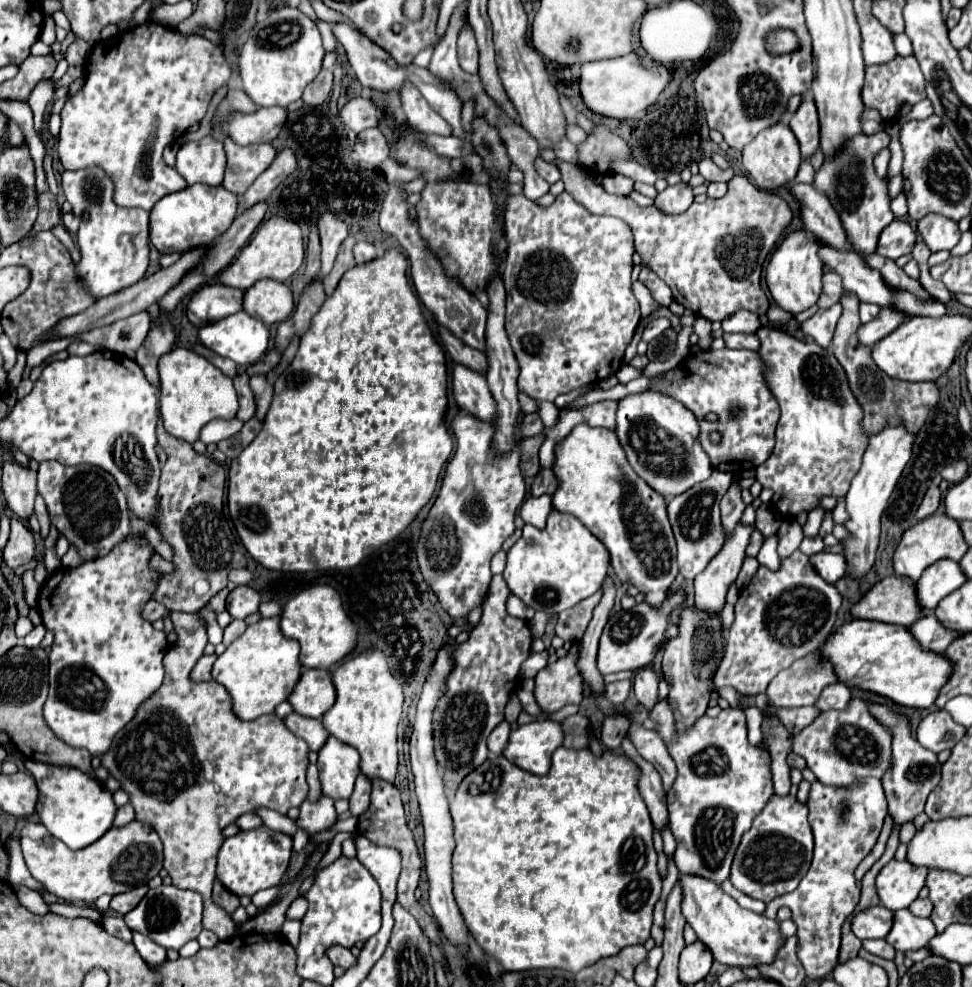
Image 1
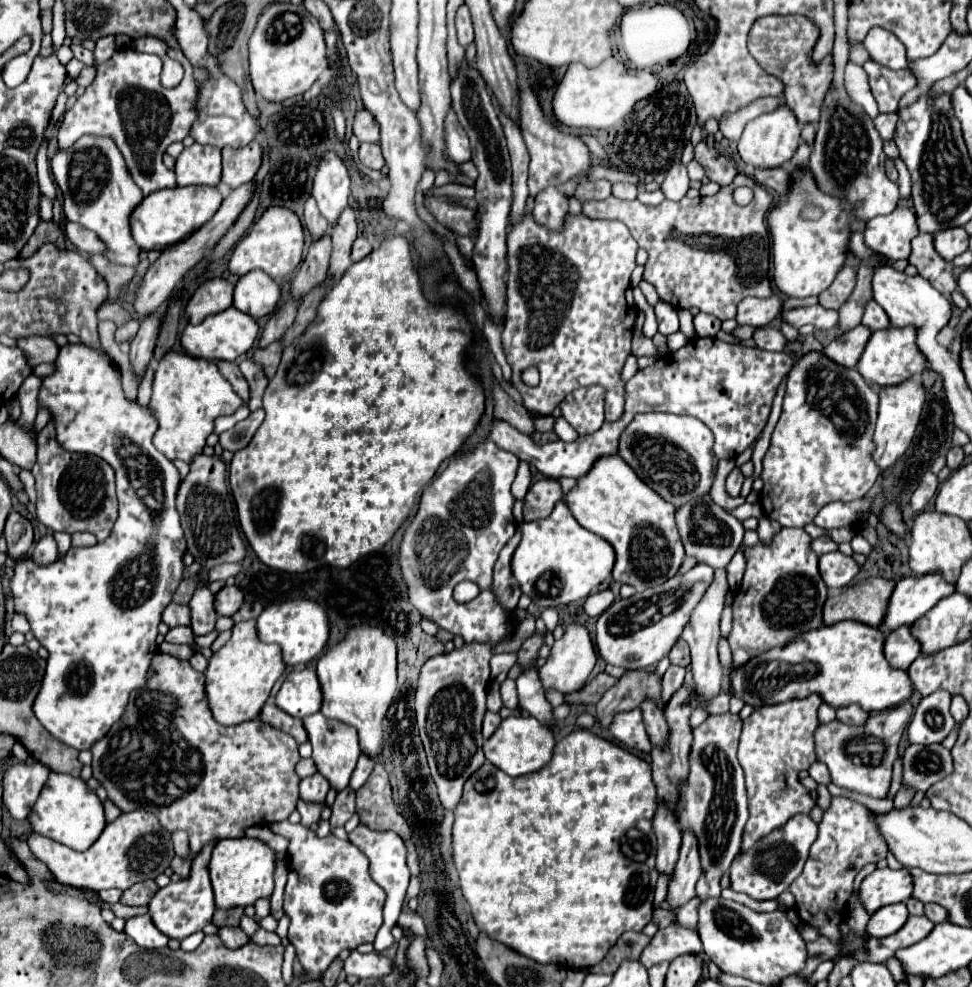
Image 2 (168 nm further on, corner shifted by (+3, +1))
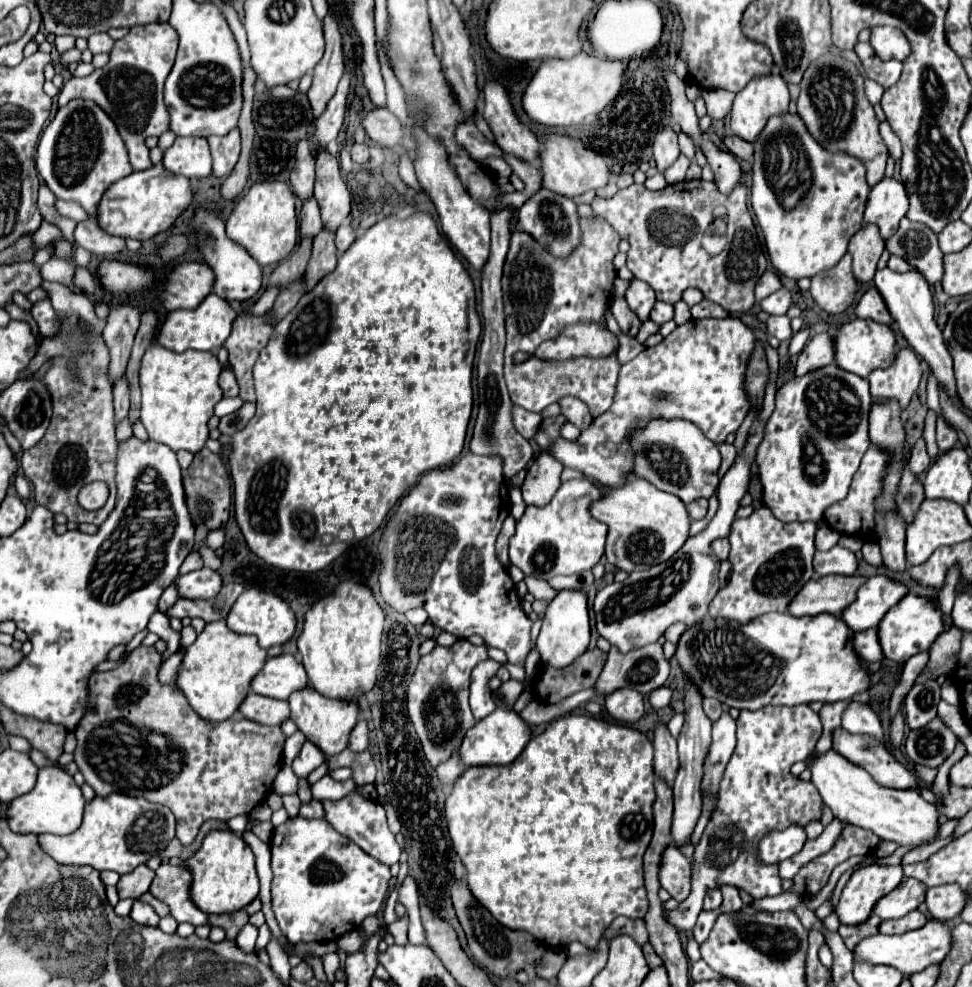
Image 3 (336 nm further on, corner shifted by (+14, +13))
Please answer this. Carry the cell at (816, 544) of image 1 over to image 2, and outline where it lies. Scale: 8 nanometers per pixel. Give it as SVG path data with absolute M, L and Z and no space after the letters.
M817 538L817 540L813 540L813 550L821 556L821 554L827 554L827 552L835 552L837 550L837 542L833 542L831 538Z

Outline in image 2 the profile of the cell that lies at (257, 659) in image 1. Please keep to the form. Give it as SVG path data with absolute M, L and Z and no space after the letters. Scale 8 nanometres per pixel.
M253 620L235 624L231 638L221 650L213 652L205 670L205 694L213 718L221 726L235 726L257 718L283 670L285 662L281 660L277 644L261 644L257 632L253 632Z

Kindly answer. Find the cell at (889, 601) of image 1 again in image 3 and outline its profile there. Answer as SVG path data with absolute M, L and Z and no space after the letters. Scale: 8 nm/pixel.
M822 576L812 578L792 600L790 614L792 616L818 616L822 612L830 612L840 616L854 600L858 588L866 582L864 576Z

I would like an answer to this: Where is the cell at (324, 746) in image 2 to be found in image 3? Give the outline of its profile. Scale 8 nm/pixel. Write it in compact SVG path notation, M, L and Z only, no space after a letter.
M306 686L302 692L294 692L290 698L290 718L298 726L298 730L310 740L314 746L318 746L326 758L340 754L348 746L348 738L352 728L358 722L358 704L356 702L344 702L344 700L328 700L320 696L312 686Z

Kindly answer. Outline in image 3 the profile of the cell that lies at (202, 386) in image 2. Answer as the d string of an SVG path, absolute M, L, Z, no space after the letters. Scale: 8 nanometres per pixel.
M152 344L140 366L140 388L142 388L142 408L140 420L148 432L148 438L170 446L174 452L188 450L198 452L206 438L206 422L214 414L214 404L222 400L222 388L218 386L218 374L222 366L214 352L170 352Z

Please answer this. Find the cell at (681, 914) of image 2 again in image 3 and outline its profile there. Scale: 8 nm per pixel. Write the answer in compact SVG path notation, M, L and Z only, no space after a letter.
M672 844L666 846L666 852L662 852L662 864L658 870L660 886L668 890L668 894L682 902L690 894L690 884L692 884L692 868L688 858Z

